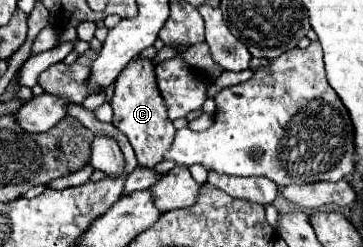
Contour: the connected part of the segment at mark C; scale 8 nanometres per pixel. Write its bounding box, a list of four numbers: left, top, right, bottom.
[111,60,175,168]

